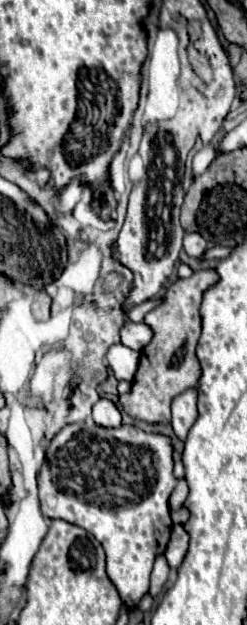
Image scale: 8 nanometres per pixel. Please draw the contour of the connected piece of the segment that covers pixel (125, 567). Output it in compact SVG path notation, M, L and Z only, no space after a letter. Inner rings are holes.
M87 419L83 423L67 425L49 445L47 459L39 473L39 499L43 505L43 513L49 519L63 519L93 533L93 537L105 549L107 575L111 583L119 591L123 603L129 609L135 609L141 597L149 591L149 575L153 569L153 561L157 555L163 555L169 541L169 497L175 485L177 477L173 475L173 443L169 435L143 431L135 425L105 429Z

